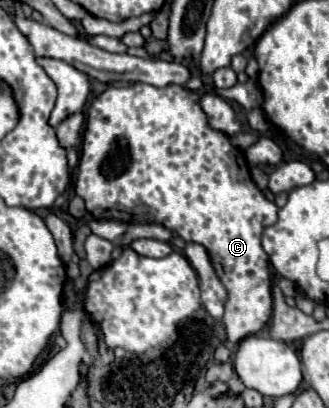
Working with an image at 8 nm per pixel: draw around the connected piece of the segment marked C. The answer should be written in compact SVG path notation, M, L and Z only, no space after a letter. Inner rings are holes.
M145 83L107 87L87 111L75 193L83 197L87 211L95 219L159 223L187 243L203 245L209 251L219 281L229 293L223 323L231 345L237 345L243 337L255 335L265 327L271 317L273 299L271 267L269 257L265 257L261 249L261 233L277 221L279 209L253 185L245 153L231 145L229 135L209 127L207 115L199 105L199 93L181 85L167 85L163 89Z

